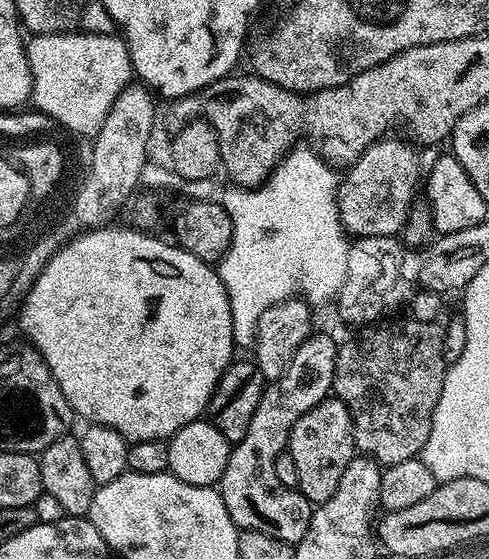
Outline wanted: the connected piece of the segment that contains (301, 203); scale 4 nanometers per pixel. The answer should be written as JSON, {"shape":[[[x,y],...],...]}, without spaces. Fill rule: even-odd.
{"shape":[[[305,148],[291,149],[262,184],[253,189],[230,187],[220,198],[220,204],[228,211],[232,221],[232,243],[222,260],[217,262],[216,268],[232,307],[235,346],[253,346],[260,315],[264,315],[268,307],[297,297],[311,307],[326,305],[329,301],[331,304],[342,292],[342,284],[346,282],[351,242],[342,228],[338,210],[340,177],[334,174],[337,172],[313,148]]]}

